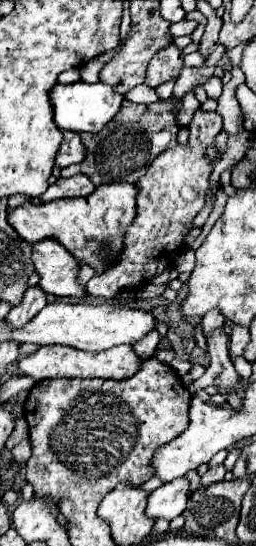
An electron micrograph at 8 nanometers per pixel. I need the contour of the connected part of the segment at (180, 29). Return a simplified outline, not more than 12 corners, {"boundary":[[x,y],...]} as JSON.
{"boundary":[[183,19],[171,25],[173,37],[191,35],[195,21]]}

